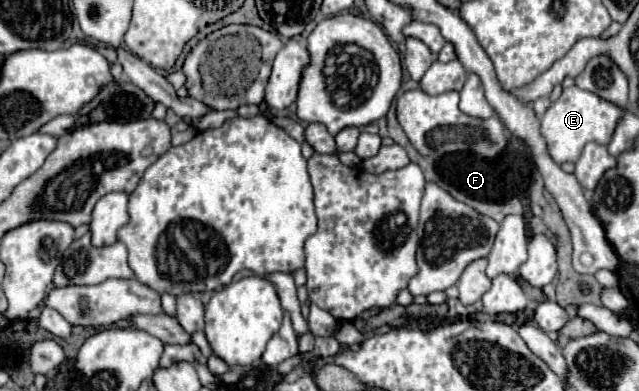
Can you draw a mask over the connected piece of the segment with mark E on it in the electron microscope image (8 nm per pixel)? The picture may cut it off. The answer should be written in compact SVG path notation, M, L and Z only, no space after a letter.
M573 85L569 89L563 89L563 95L541 117L541 135L545 137L549 155L553 157L555 163L559 165L565 161L575 163L589 141L595 141L599 145L607 145L611 141L611 135L621 115L623 111L617 105Z

